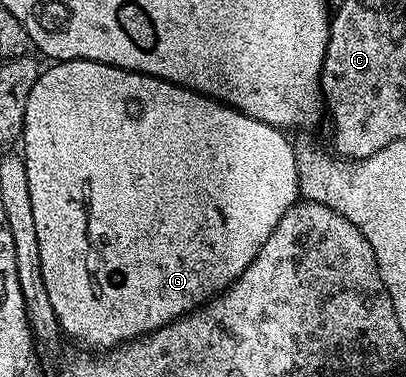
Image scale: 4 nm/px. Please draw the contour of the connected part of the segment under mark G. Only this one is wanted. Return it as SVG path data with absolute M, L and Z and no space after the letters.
M64 59L50 65L47 71L45 68L39 74L36 85L32 85L32 93L28 93L28 105L24 109L24 125L20 139L21 142L26 142L20 151L26 160L28 169L28 194L32 197L32 218L36 221L36 238L40 240L40 269L44 269L44 289L48 289L48 298L52 300L52 309L56 309L56 317L58 324L62 326L63 336L71 335L76 342L83 343L86 347L94 347L86 349L93 349L98 353L105 353L124 343L130 343L133 339L141 339L142 336L168 325L172 320L179 319L180 316L186 315L190 311L195 311L203 303L210 302L214 296L221 295L226 288L232 286L236 277L240 277L240 273L244 273L244 269L248 269L248 265L252 265L252 261L260 253L264 241L268 241L268 237L272 237L272 229L276 229L276 225L280 225L280 217L284 217L284 213L288 213L291 205L299 202L300 199L292 139L283 128L268 125L256 117L248 117L243 111L238 111L227 103L221 103L218 99L201 95L190 87L181 87L151 75L141 75L139 71L125 71L107 63L97 63L87 59Z

